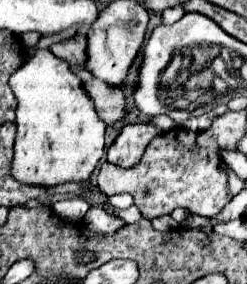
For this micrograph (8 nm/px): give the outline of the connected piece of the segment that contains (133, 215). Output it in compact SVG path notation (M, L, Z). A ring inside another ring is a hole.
M131 206L131 208L127 208L127 210L115 210L115 214L121 218L121 220L125 220L127 224L135 224L135 222L139 222L143 216L141 216L141 212L135 208L135 206Z

